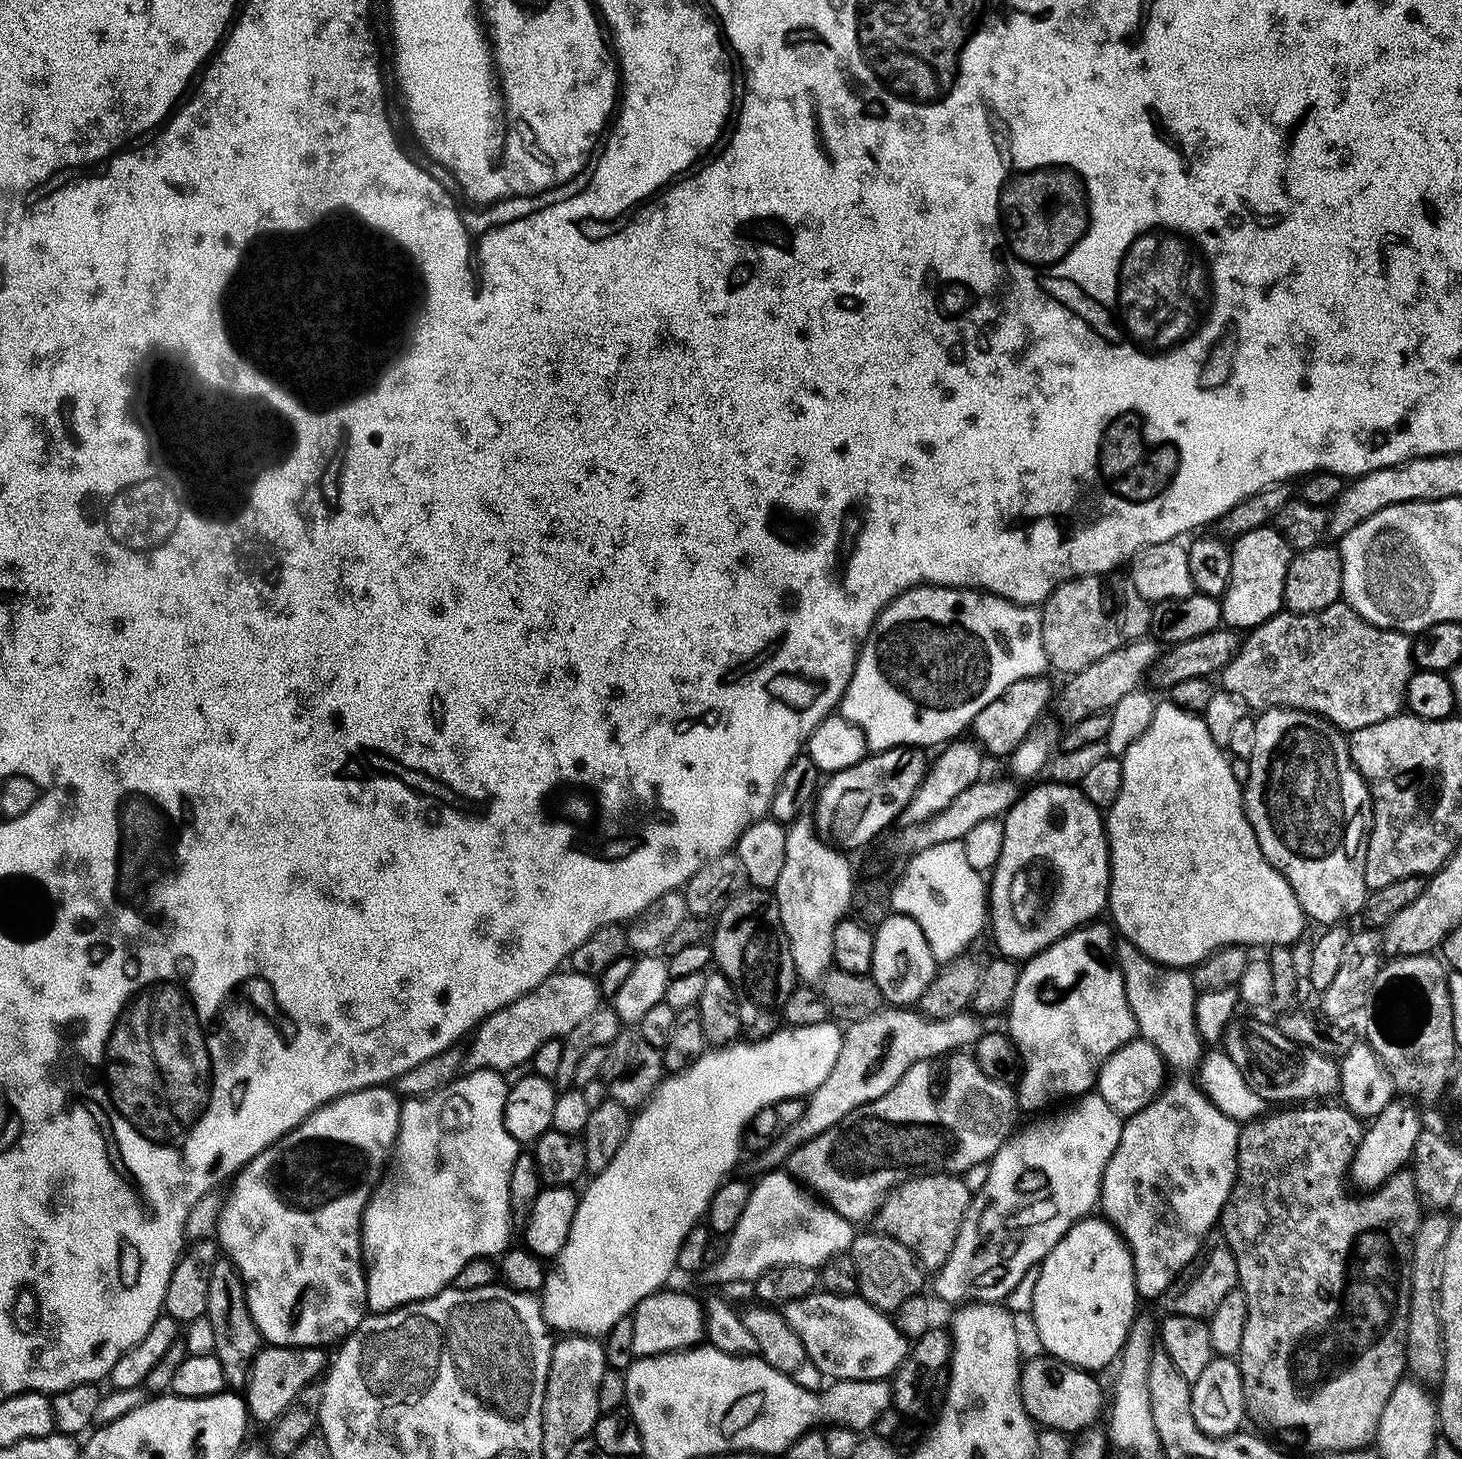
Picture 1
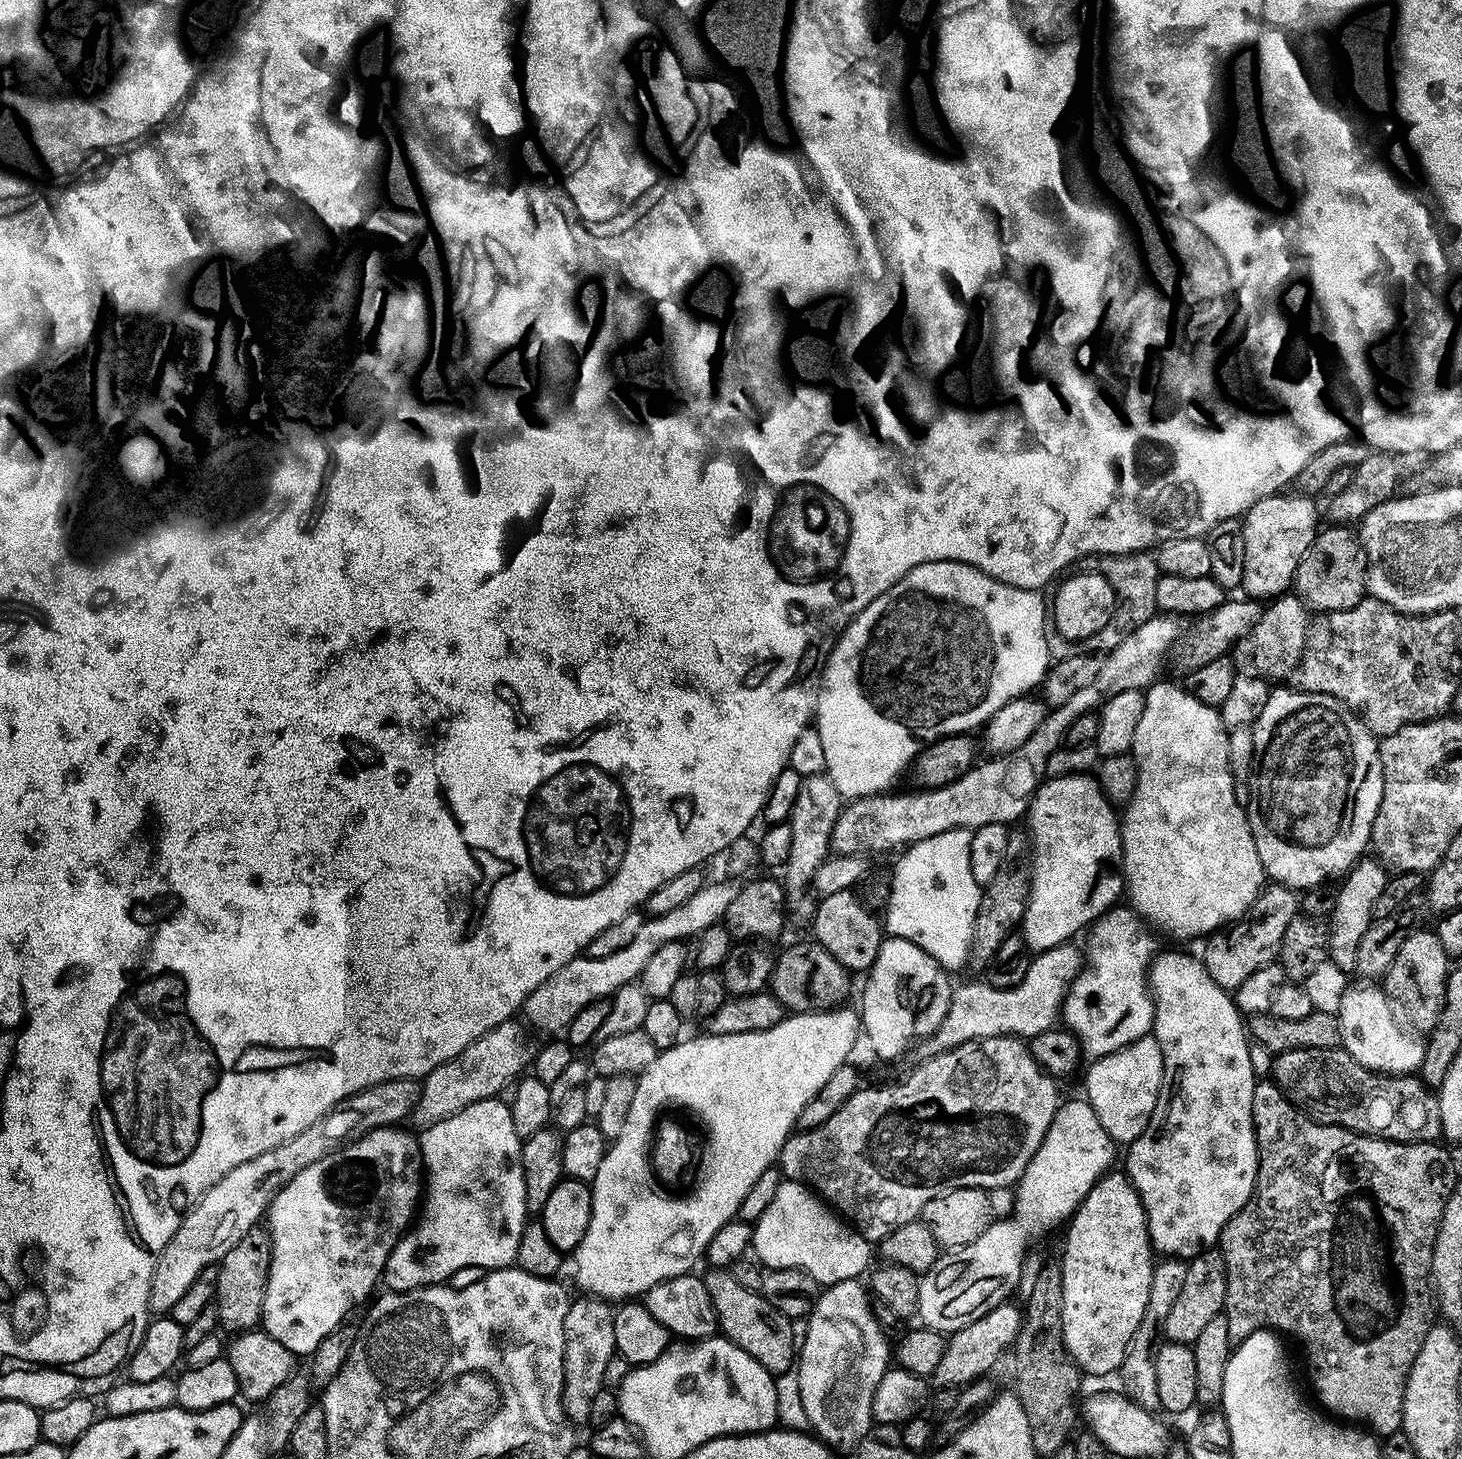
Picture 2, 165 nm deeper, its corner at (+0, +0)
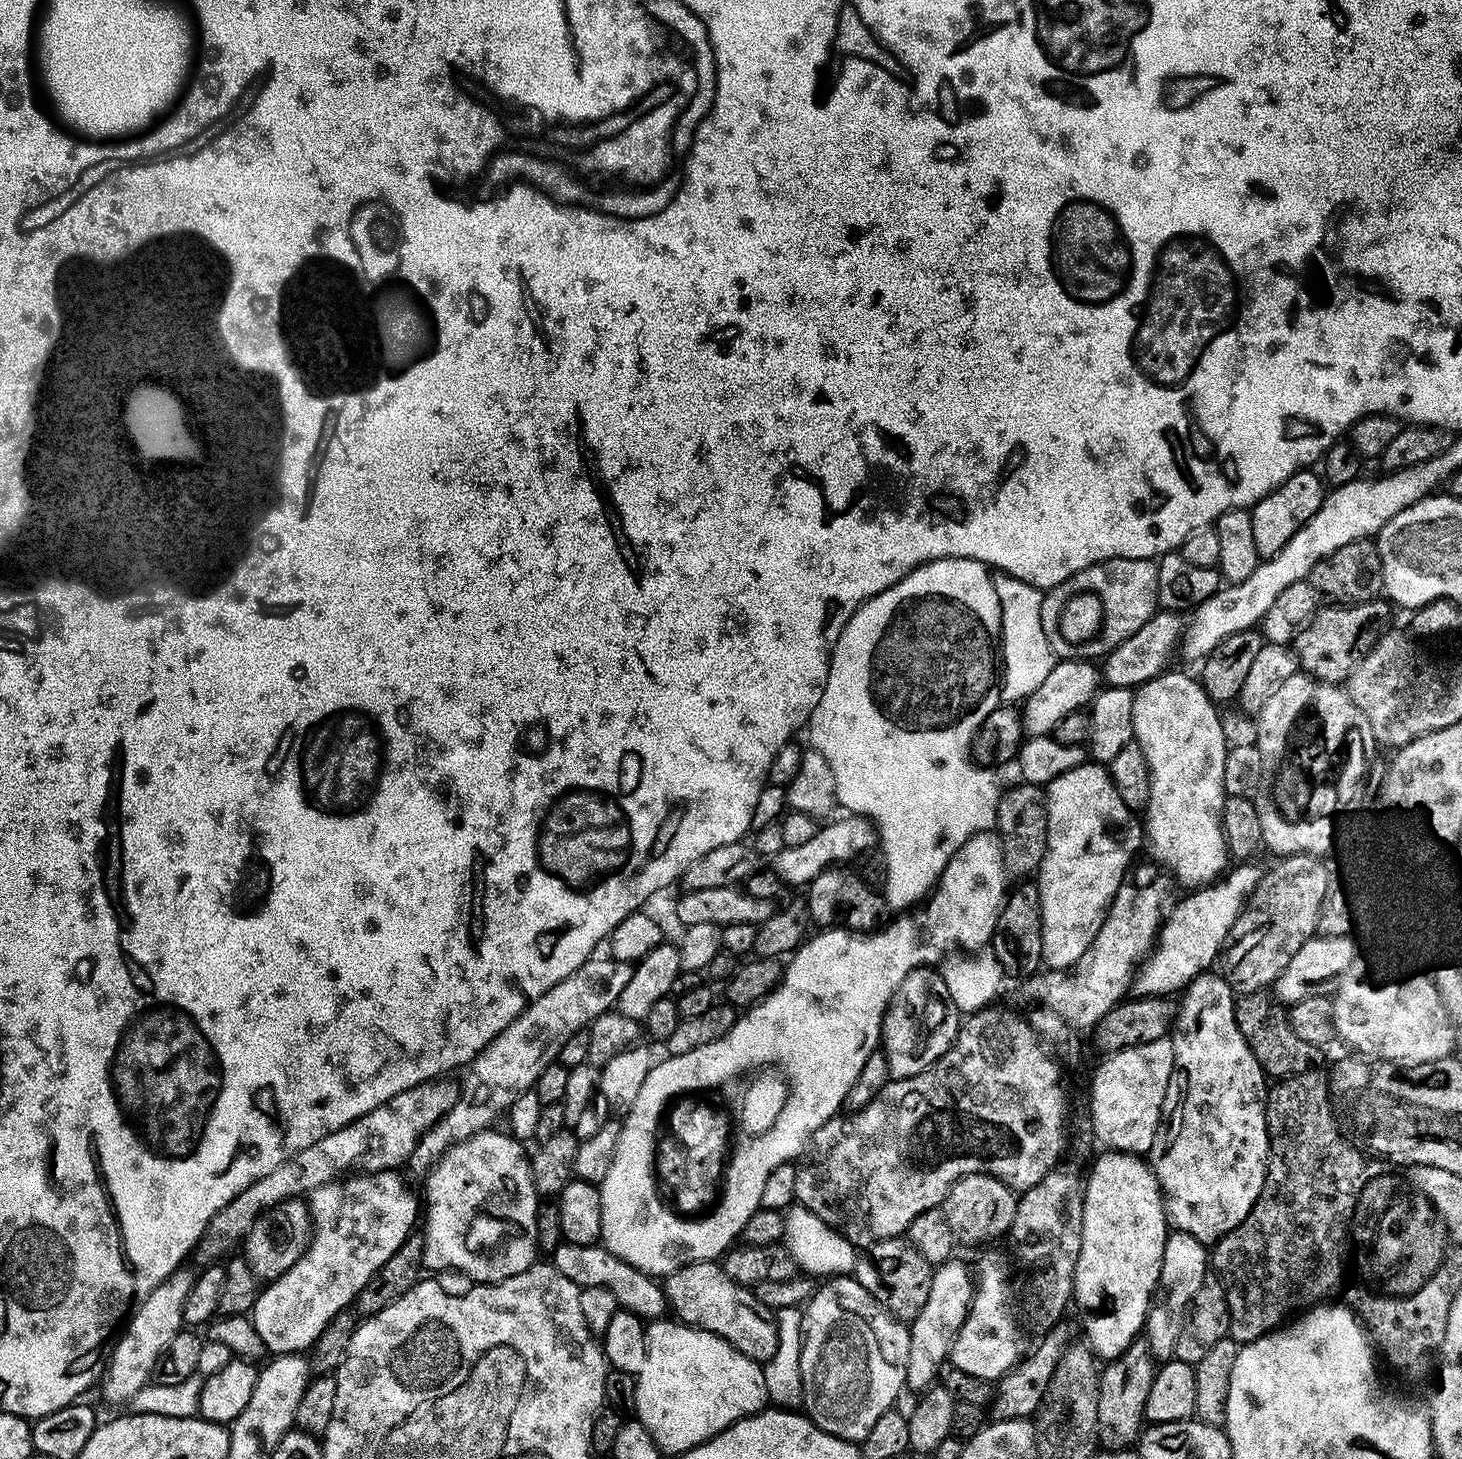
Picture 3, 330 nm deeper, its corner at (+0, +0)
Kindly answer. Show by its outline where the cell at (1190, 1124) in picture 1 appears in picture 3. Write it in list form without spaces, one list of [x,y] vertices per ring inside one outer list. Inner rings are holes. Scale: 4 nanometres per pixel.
[[[1209,970],[1202,975],[1193,978],[1192,983],[1183,989],[1182,997],[1178,1004],[1176,1023],[1170,1033],[1171,1039],[1178,1042],[1178,1054],[1172,1057],[1173,1070],[1170,1074],[1170,1082],[1166,1090],[1166,1098],[1162,1102],[1160,1111],[1160,1125],[1154,1134],[1154,1142],[1146,1153],[1146,1163],[1152,1169],[1156,1180],[1160,1184],[1160,1195],[1164,1197],[1164,1215],[1168,1217],[1168,1223],[1177,1232],[1194,1234],[1194,1238],[1205,1242],[1215,1242],[1221,1236],[1225,1236],[1230,1230],[1234,1230],[1244,1221],[1246,1214],[1254,1206],[1254,1202],[1260,1197],[1260,1191],[1264,1185],[1264,1176],[1268,1172],[1268,1123],[1264,1113],[1266,1103],[1266,1073],[1260,1069],[1260,1064],[1254,1058],[1252,1047],[1238,1033],[1238,1022],[1236,1021],[1236,1001],[1232,987],[1226,983],[1223,975]],[[1188,1024],[1228,1024],[1232,1036],[1184,1036],[1188,1032]]]

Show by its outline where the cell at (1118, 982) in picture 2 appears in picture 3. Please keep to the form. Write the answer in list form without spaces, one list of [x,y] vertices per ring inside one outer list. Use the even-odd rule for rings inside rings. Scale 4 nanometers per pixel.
[[[1237,863],[1235,865],[1237,868],[1233,867],[1223,878],[1189,891],[1188,897],[1181,904],[1179,901],[1165,915],[1164,922],[1160,925],[1160,934],[1150,955],[1141,963],[1132,978],[1131,991],[1137,997],[1171,997],[1187,988],[1193,978],[1209,971],[1215,960],[1217,963],[1234,922],[1244,911],[1249,896],[1260,883],[1261,869],[1256,869],[1253,864]]]

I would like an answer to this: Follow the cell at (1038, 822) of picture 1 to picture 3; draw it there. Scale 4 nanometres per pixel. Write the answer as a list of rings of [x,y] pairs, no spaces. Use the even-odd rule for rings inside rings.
[[[1099,762],[1082,763],[1051,780],[1046,786],[1046,807],[1048,838],[1044,861],[1038,869],[1043,963],[1049,969],[1069,968],[1078,962],[1078,958],[1082,958],[1082,954],[1086,954],[1090,942],[1094,942],[1114,894],[1125,883],[1130,865],[1137,859],[1136,851],[1142,848],[1142,824],[1128,809],[1126,802],[1118,798],[1118,790],[1114,790],[1107,767]]]

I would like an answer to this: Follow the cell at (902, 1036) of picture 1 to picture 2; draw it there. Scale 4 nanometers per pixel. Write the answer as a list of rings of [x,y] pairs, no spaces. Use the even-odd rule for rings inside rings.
[[[1072,942],[1059,944],[1057,948],[1033,955],[1026,978],[1013,988],[995,988],[987,982],[962,985],[953,994],[948,1009],[942,1012],[936,1031],[923,1041],[925,1053],[947,1052],[959,1044],[995,1036],[1031,1038],[1053,1027],[1061,1015],[1069,984],[1086,963],[1085,953],[1081,949],[1079,952],[1074,945]]]

